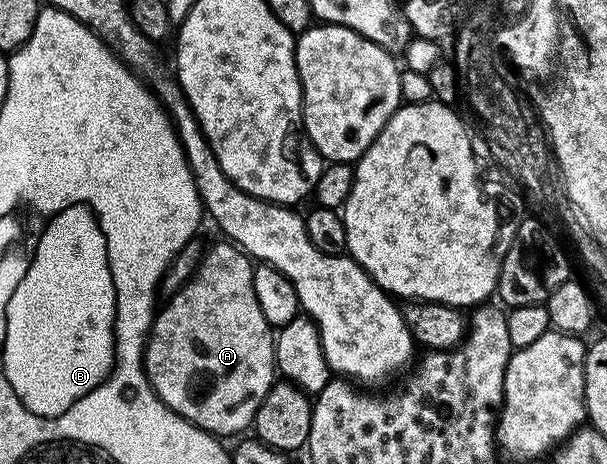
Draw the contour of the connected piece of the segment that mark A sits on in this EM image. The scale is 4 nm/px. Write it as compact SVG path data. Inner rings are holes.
M223 242L224 244L216 244L207 249L204 257L200 259L200 266L195 276L190 282L186 282L186 286L177 296L171 297L168 304L159 309L155 313L152 321L152 330L148 333L148 343L144 346L144 372L148 375L148 381L152 383L152 388L156 392L163 404L170 406L170 410L178 413L183 420L201 428L203 432L211 432L217 438L225 438L224 436L232 436L235 432L240 432L243 428L251 429L253 427L256 411L258 406L266 398L266 394L271 390L274 381L277 379L276 355L274 354L274 346L276 345L276 337L274 335L273 325L266 322L266 314L262 314L262 306L258 306L258 294L254 294L254 278L252 270L253 261L231 242Z

